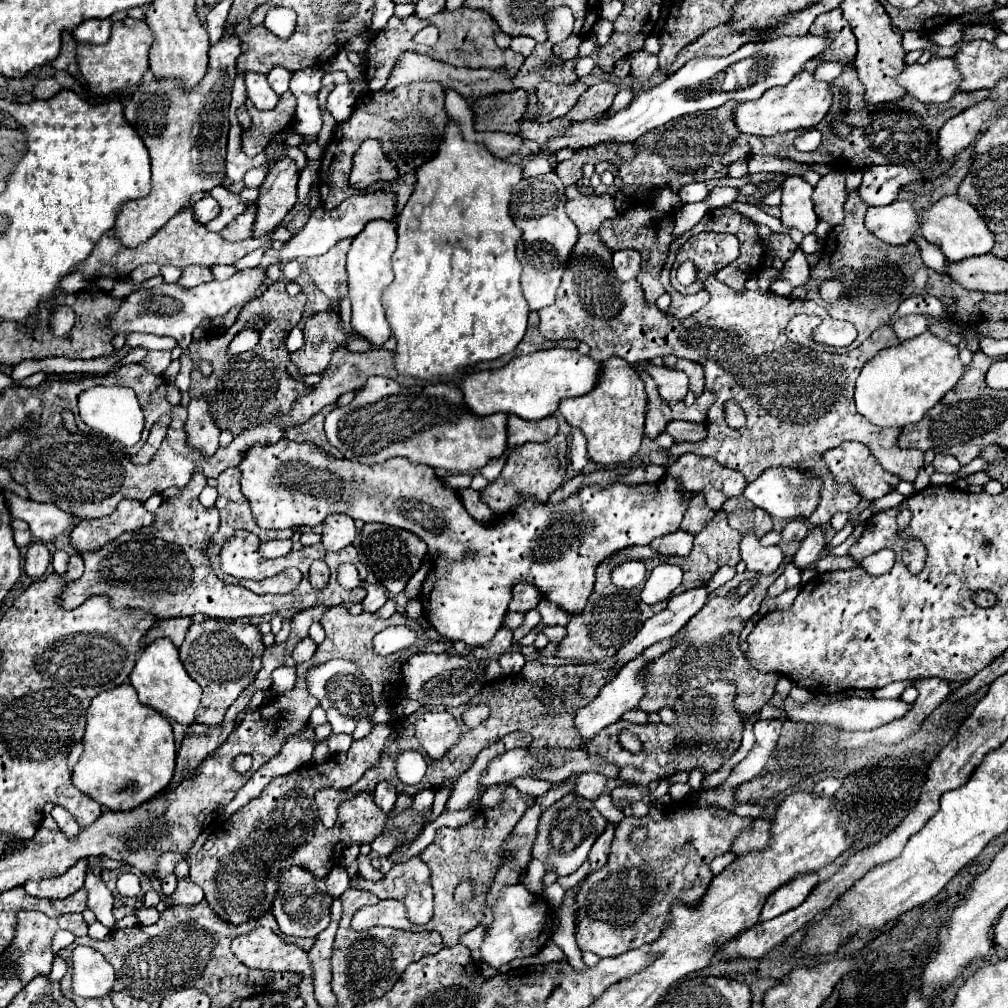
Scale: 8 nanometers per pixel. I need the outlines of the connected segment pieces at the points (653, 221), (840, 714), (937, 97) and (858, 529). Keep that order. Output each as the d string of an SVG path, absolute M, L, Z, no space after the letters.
M640 204L636 208L630 208L626 212L618 214L614 220L606 220L602 224L602 228L600 228L600 236L602 236L602 240L606 242L606 246L610 250L636 248L642 254L648 254L646 266L638 274L638 282L642 284L648 302L656 302L656 298L664 294L664 288L660 284L660 270L662 270L664 262L666 262L668 246L670 246L670 240L672 240L672 226L674 226L674 220L672 218L674 218L674 214L664 214L664 212L660 214L660 212L652 210L650 206L644 206L642 208L642 204Z
M790 698L784 700L782 710L786 710L788 718L794 722L808 722L808 724L830 724L830 726L838 726L842 730L872 730L878 728L882 724L888 724L900 716L904 716L908 710L912 708L912 704L904 702L904 700L878 700L878 698L846 698L846 700L834 700L828 704L818 704L814 700L810 700L806 706L798 706L794 704Z
M934 58L926 64L906 66L896 82L920 102L948 102L960 84L960 72L952 58Z
M859 523L854 527L851 535L839 546L832 548L830 553L834 556L843 556L848 554L848 550L858 540L864 531L864 524Z

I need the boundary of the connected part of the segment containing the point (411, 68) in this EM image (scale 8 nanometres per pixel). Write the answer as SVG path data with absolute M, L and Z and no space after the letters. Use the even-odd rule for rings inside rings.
M404 52L400 56L400 60L396 62L396 66L390 72L390 78L386 82L386 86L382 90L392 92L398 86L404 84L412 84L412 82L438 82L444 88L450 88L454 92L458 92L462 98L470 98L470 96L484 96L484 94L494 94L494 92L504 92L504 90L514 90L512 84L512 76L504 74L504 72L496 72L496 70L470 70L470 68L454 68L442 60L434 60L430 56L422 56L418 52Z

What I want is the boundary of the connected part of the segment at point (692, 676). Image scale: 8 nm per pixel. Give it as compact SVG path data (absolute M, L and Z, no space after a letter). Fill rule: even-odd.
M786 558L782 566L770 576L746 570L742 574L736 574L718 590L710 592L704 608L696 616L692 616L692 620L688 620L688 624L676 634L684 636L684 644L680 644L680 648L674 648L672 652L664 652L664 656L660 656L660 660L656 660L652 668L648 668L648 676L644 676L644 700L640 700L638 708L644 712L658 712L662 706L674 706L674 702L690 688L704 688L714 680L730 680L738 686L738 696L734 702L742 718L760 712L762 706L772 698L780 674L762 674L752 668L744 658L744 652L738 648L738 636L746 622L758 612L760 602L766 598L768 586L780 576L780 572L784 572L784 566L788 562L790 560Z

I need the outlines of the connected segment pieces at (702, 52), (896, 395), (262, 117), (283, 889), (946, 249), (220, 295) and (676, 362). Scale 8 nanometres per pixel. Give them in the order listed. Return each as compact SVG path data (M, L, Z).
M720 24L712 30L708 30L704 36L700 36L698 40L694 40L692 44L688 44L686 48L682 48L670 68L670 74L676 72L678 68L682 68L688 60L692 58L700 58L700 56L728 56L732 54L736 48L740 48L746 42L752 42L754 36L742 36L742 34L734 34L730 24Z
M924 332L918 338L880 350L866 362L856 380L856 408L868 422L880 428L906 428L920 422L920 418L956 386L962 374L964 366L958 358L958 348Z
M284 92L280 96L280 102L276 104L274 110L256 110L250 108L252 124L248 130L242 132L242 152L246 156L256 156L260 154L268 142L282 132L282 128L288 128L292 124L292 116L296 112L296 98L292 92Z
M292 866L288 872L280 874L278 894L272 904L272 914L276 916L278 926L286 936L294 938L318 936L330 924L330 906L332 898L326 892L324 880L314 878L308 870L302 870L298 866Z
M944 196L942 200L938 200L930 208L926 208L922 214L920 230L928 242L940 246L942 254L950 262L960 262L968 256L988 254L994 246L994 234L988 230L988 226L980 218L980 214L968 202L960 200L958 196Z
M260 268L236 272L228 280L212 280L206 284L200 284L196 288L182 288L178 284L160 284L154 288L140 288L128 296L122 298L120 310L112 316L112 320L104 322L104 330L112 334L132 334L132 332L142 332L142 334L156 334L156 336L172 336L178 340L178 346L182 348L180 354L180 372L176 376L176 386L180 392L188 390L190 386L190 372L192 372L192 360L188 356L188 344L192 342L192 330L204 320L210 318L214 320L216 316L224 316L230 308L236 304L248 304L250 298L256 294L260 284L264 282L266 274Z
M664 356L664 366L668 368L676 368L688 374L690 378L690 390L700 396L704 392L704 370L700 364L696 362L688 362L684 358L676 358L676 356Z

